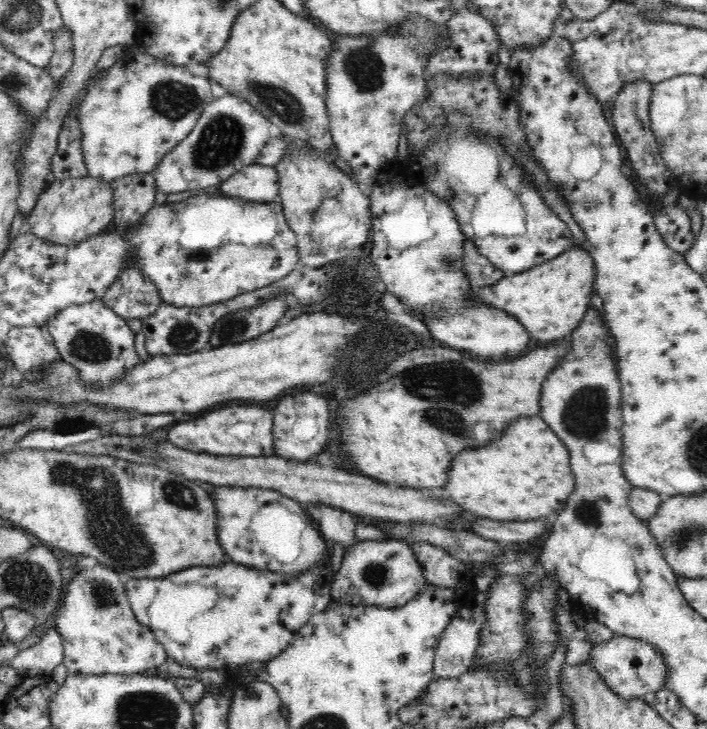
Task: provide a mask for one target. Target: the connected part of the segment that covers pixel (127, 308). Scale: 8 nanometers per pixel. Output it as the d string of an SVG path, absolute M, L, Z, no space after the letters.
M127 269L104 294L104 304L120 318L142 320L154 314L160 306L161 298L152 279L148 279L138 269Z

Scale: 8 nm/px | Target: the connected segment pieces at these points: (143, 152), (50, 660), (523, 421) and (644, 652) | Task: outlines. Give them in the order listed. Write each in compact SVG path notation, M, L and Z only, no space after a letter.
M135 44L131 46L125 53L125 56L118 60L118 63L114 64L112 68L105 70L105 74L102 78L92 79L90 86L86 87L88 92L86 92L86 96L84 96L84 100L80 102L78 108L78 123L80 123L80 130L83 134L81 147L88 176L111 183L117 178L128 176L128 174L153 174L154 170L158 168L158 164L162 162L162 158L164 158L172 148L178 146L178 144L192 132L192 128L194 128L194 124L196 124L198 118L200 118L200 114L202 114L206 106L215 99L212 96L210 88L212 88L212 86L210 85L210 79L208 77L201 78L200 76L196 76L192 74L186 66L176 66L162 62L146 54L139 46Z
M54 628L43 630L40 640L29 648L19 650L11 666L23 676L50 674L63 663L64 647L60 633Z
M540 416L520 418L504 428L502 436L488 446L462 450L448 470L448 484L444 490L450 492L450 498L462 508L492 520L536 520L542 516L550 516L558 512L562 502L574 488L574 476L570 472L570 454L566 446L562 446L560 438L542 422Z
M615 634L607 641L594 644L587 662L620 698L643 699L646 694L660 692L667 686L666 661L662 651L638 638Z

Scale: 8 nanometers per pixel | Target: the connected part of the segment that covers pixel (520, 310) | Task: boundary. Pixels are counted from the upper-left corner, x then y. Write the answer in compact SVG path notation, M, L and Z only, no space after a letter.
M576 246L538 265L522 273L507 274L497 284L476 287L471 294L480 304L495 306L512 314L540 343L550 343L571 334L590 308L596 266L587 248L578 249Z

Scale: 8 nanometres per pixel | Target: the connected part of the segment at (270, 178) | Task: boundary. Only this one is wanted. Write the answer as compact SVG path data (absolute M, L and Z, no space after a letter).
M254 163L223 180L218 188L222 194L269 203L279 197L279 176L275 167Z

